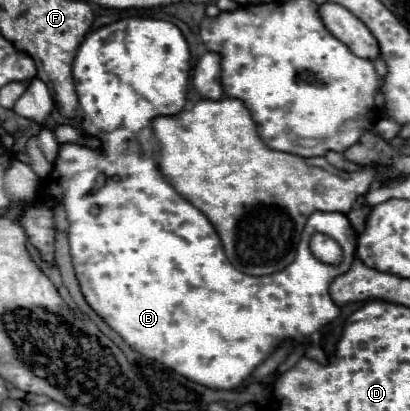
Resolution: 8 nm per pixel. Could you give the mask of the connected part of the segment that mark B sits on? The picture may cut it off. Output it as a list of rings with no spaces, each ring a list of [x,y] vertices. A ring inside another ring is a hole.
[[[124,18],[90,34],[82,42],[74,58],[74,84],[82,110],[80,132],[98,138],[100,148],[62,144],[54,168],[40,182],[36,204],[30,208],[22,208],[22,214],[18,214],[16,220],[24,228],[30,244],[42,254],[42,260],[54,262],[54,240],[50,240],[50,250],[40,248],[40,218],[54,218],[52,210],[62,204],[70,222],[68,238],[72,264],[80,290],[90,308],[114,332],[118,332],[132,350],[164,364],[166,368],[172,368],[192,382],[208,388],[232,390],[240,386],[284,338],[292,338],[296,342],[308,340],[308,354],[324,364],[326,354],[318,346],[318,328],[326,326],[340,314],[340,308],[332,302],[328,294],[328,286],[338,274],[344,274],[352,266],[356,232],[344,214],[314,212],[304,226],[296,260],[292,262],[292,266],[288,266],[288,270],[282,270],[280,274],[272,274],[268,278],[252,278],[238,272],[226,260],[222,242],[214,226],[204,214],[200,214],[200,210],[196,210],[188,200],[176,194],[176,190],[166,182],[156,164],[158,148],[154,146],[152,120],[160,114],[180,114],[180,110],[184,108],[190,70],[188,60],[190,50],[182,32],[166,20]],[[314,232],[322,232],[342,246],[344,262],[340,266],[322,264],[310,254],[308,242]]]

